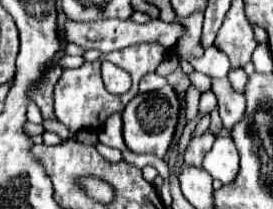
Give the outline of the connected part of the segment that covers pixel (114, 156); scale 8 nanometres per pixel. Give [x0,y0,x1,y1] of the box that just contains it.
[95,142,123,163]

